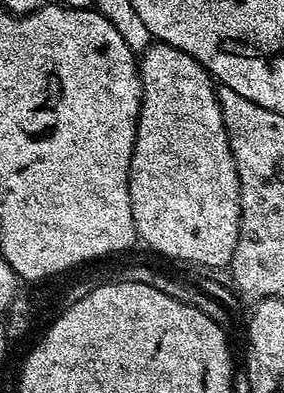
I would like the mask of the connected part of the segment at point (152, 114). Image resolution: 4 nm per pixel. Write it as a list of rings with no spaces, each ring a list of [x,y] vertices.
[[[154,41],[150,46],[140,51],[139,69],[141,72],[141,111],[137,117],[137,135],[131,156],[129,169],[129,195],[131,196],[131,216],[135,220],[138,239],[146,242],[157,254],[165,258],[174,258],[177,262],[194,262],[197,266],[225,266],[228,267],[233,260],[235,244],[239,240],[239,224],[241,223],[241,189],[239,176],[235,168],[235,160],[231,152],[229,137],[223,124],[223,112],[219,108],[217,99],[217,86],[209,71],[199,64],[187,52],[175,48],[166,42]]]

